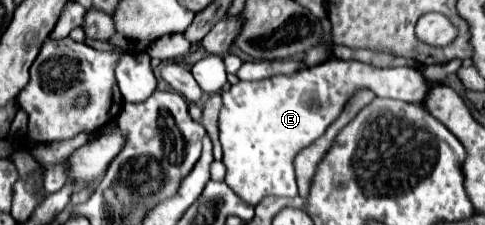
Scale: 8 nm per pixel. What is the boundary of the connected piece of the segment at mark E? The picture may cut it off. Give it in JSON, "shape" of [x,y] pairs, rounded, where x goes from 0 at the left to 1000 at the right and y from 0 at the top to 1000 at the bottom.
{"shape":[[[676,262],[652,298],[614,316],[606,333],[569,333],[536,360],[491,360],[470,404],[458,404],[458,493],[454,493],[454,636],[458,636],[458,724],[466,733],[466,822],[507,902],[532,911],[548,867],[569,876],[610,876],[614,822],[606,787],[602,707],[619,662],[656,618],[672,564],[697,520],[705,467],[718,449],[722,413],[738,396],[767,396],[779,431],[825,440],[837,458],[870,458],[882,422],[882,369],[858,298],[812,298],[779,307],[742,271]]]}

